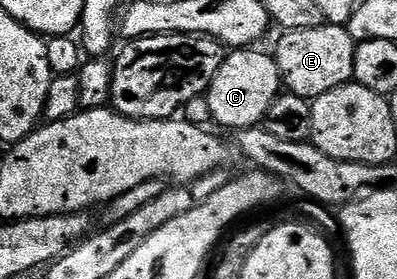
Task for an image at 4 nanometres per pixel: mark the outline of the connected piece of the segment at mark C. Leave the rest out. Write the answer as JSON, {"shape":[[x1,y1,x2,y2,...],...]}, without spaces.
{"shape":[[248,47,228,52,221,67,208,87,209,111,212,122,227,129,256,128,266,118,269,107,281,92,281,78,274,56,270,52,262,53,259,47]]}

